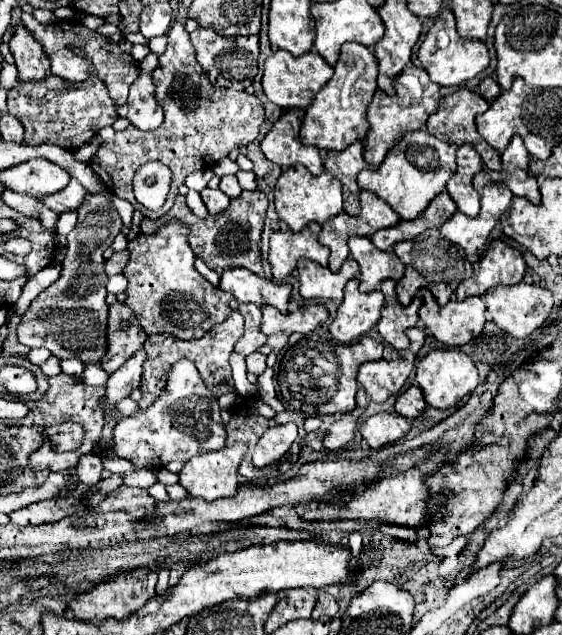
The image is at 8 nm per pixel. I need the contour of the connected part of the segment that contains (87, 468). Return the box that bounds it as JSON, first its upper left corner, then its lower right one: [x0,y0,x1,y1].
[76,452,102,484]

